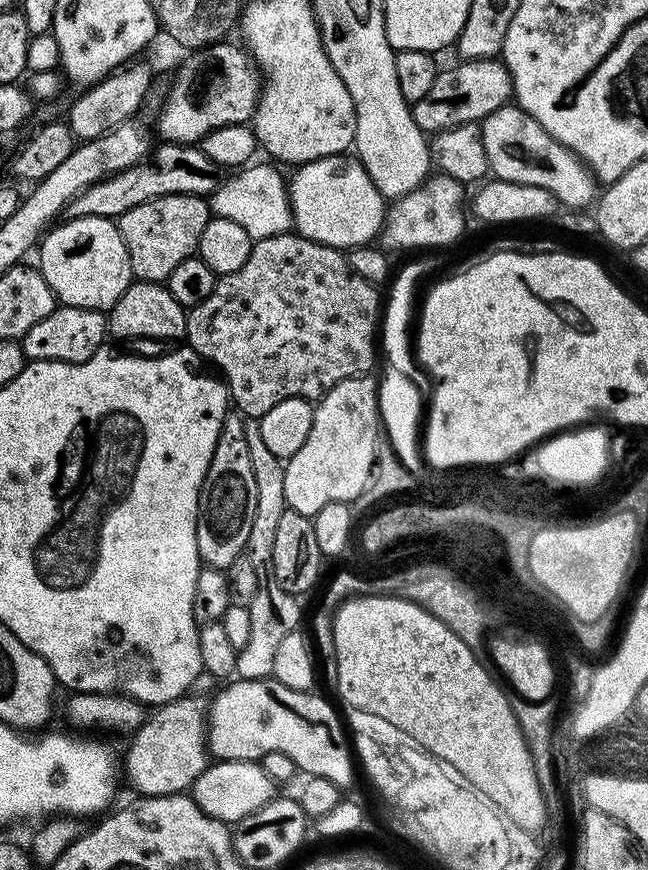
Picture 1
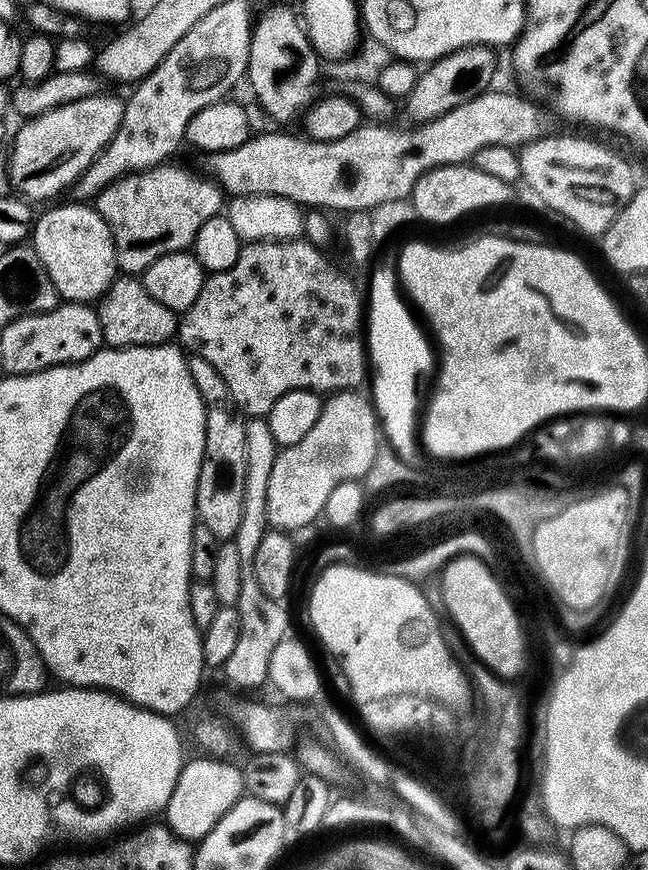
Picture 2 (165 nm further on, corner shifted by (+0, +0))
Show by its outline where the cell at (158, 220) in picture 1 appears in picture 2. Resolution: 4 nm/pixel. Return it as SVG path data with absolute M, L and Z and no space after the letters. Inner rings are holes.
M165 162L157 168L132 172L128 176L118 178L107 184L94 197L96 213L106 221L112 231L116 247L116 267L121 273L143 274L154 262L158 262L158 258L191 249L198 230L202 230L202 222L221 215L226 204L225 193L215 180L200 176L179 168L176 162Z

